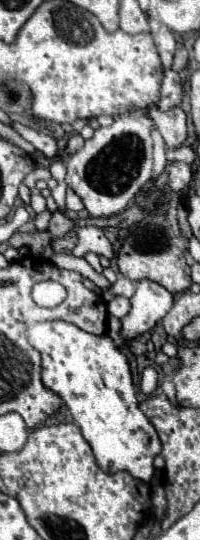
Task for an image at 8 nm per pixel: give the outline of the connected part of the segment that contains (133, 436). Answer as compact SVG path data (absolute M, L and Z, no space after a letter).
M54 320L54 322L40 322L28 328L30 344L42 354L42 382L60 394L64 404L68 406L74 422L80 426L84 438L92 446L96 464L112 474L112 472L128 472L132 478L148 484L154 476L154 458L160 454L160 438L152 428L150 420L140 412L136 392L132 386L132 374L126 356L114 346L108 336L94 336L88 334L74 324Z

